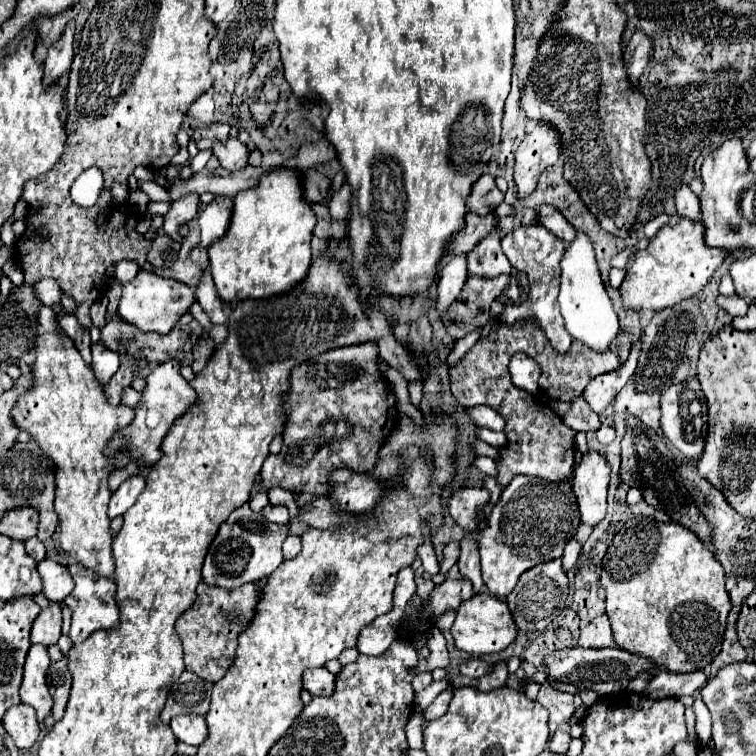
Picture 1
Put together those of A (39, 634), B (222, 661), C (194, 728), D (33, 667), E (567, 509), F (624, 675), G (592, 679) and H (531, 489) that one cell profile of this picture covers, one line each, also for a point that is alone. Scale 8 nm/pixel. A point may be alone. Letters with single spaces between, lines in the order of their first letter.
A
B
C
D
E H
F G

